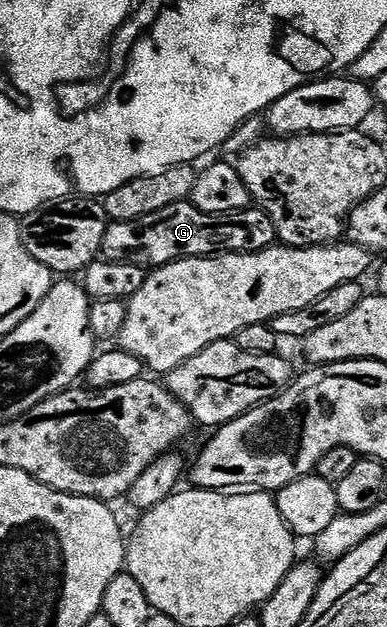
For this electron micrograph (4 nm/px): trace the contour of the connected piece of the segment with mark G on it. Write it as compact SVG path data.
M181 201L172 203L172 207L152 211L152 215L144 215L144 219L110 221L104 231L101 256L107 261L127 261L153 271L162 265L170 265L173 261L183 261L186 257L212 257L223 253L259 253L262 249L271 248L275 244L277 235L272 219L268 219L263 209L251 207L235 213L205 213L195 205L191 205L189 201Z

